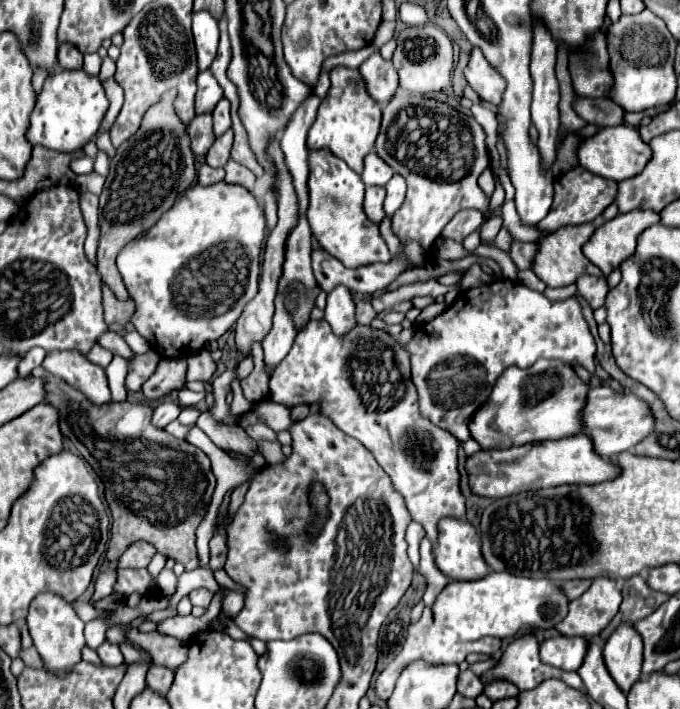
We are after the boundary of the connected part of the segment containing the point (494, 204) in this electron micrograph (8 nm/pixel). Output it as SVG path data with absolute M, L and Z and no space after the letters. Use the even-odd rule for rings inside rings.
M494 172L494 177L495 177L495 186L496 189L494 191L494 193L491 196L491 200L490 200L490 213L493 214L494 211L502 206L504 199L505 199L505 191L504 189L502 189L502 185L501 182L499 181L498 175Z

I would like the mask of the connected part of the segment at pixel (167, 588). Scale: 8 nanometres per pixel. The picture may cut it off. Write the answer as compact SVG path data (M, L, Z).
M164 568L160 574L158 574L158 578L156 578L156 584L158 584L158 588L160 588L160 592L164 594L164 596L172 596L174 592L176 592L176 576L174 576L174 572L172 570L168 570L168 568Z

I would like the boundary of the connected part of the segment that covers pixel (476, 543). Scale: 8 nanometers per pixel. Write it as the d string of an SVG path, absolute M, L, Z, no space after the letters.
M444 518L438 524L436 566L452 580L478 580L488 574L488 564L480 552L480 538L468 520Z

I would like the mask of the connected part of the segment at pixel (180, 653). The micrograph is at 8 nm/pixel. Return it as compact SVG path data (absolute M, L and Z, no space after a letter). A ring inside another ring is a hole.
M128 628L126 638L128 642L146 648L160 666L178 668L178 664L182 664L188 654L188 646L184 640L160 632L140 632L138 628Z

